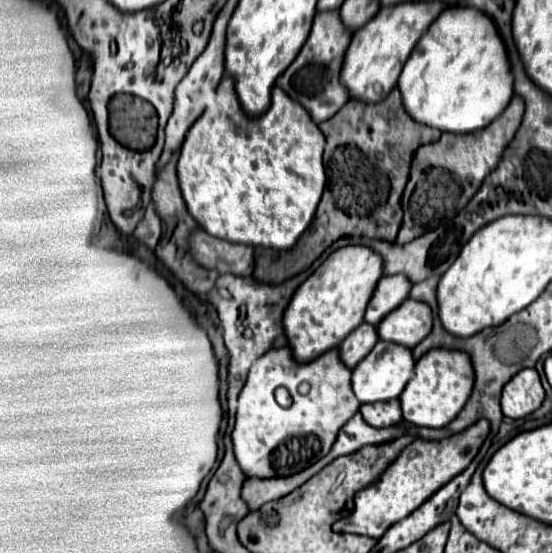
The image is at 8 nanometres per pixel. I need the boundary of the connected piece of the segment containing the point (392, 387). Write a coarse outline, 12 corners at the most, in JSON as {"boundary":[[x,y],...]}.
{"boundary":[[379,340],[353,368],[361,404],[399,398],[409,348]]}

